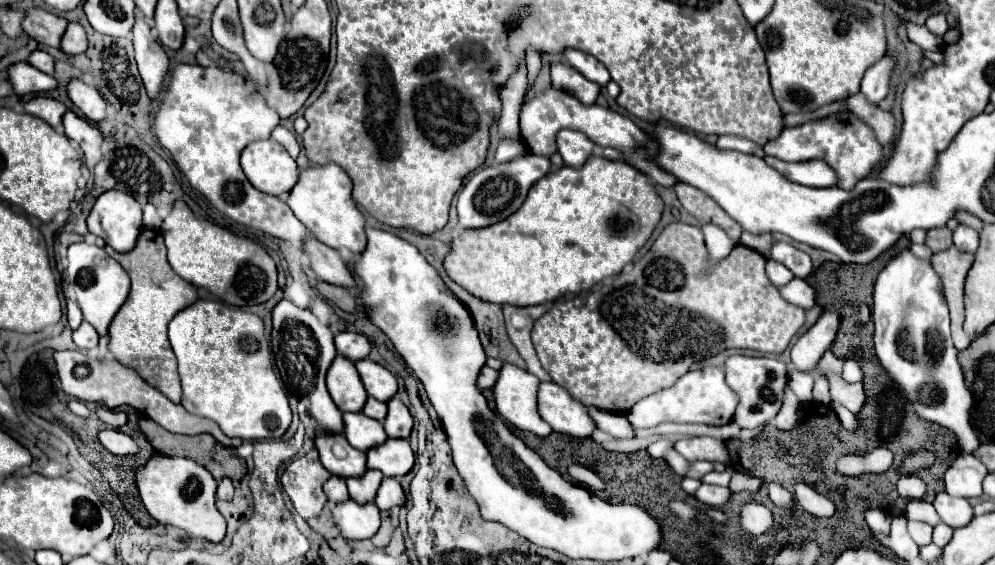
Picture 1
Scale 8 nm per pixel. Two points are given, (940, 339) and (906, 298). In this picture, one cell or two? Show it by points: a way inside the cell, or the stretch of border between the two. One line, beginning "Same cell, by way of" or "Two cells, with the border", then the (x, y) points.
Same cell, by way of (932, 328)

